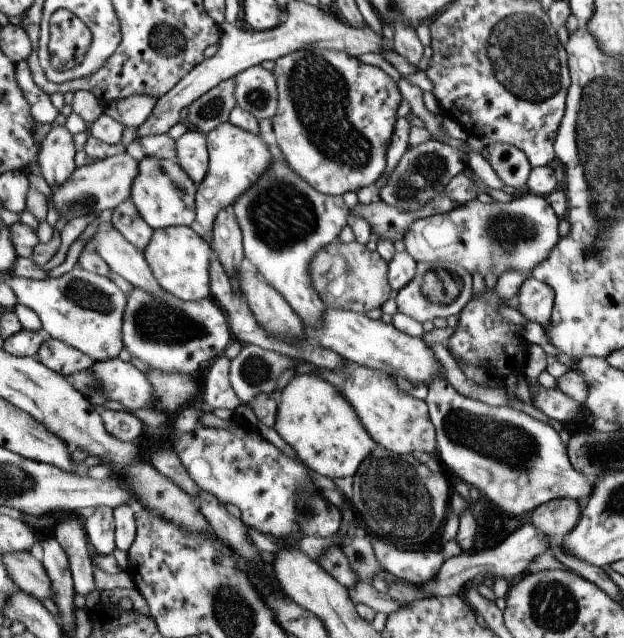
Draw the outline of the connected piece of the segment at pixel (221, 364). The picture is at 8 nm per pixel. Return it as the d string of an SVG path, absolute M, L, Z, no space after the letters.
M223 354L223 357L211 365L201 393L201 400L206 408L234 410L242 404L241 398L231 385L231 362L232 360Z

